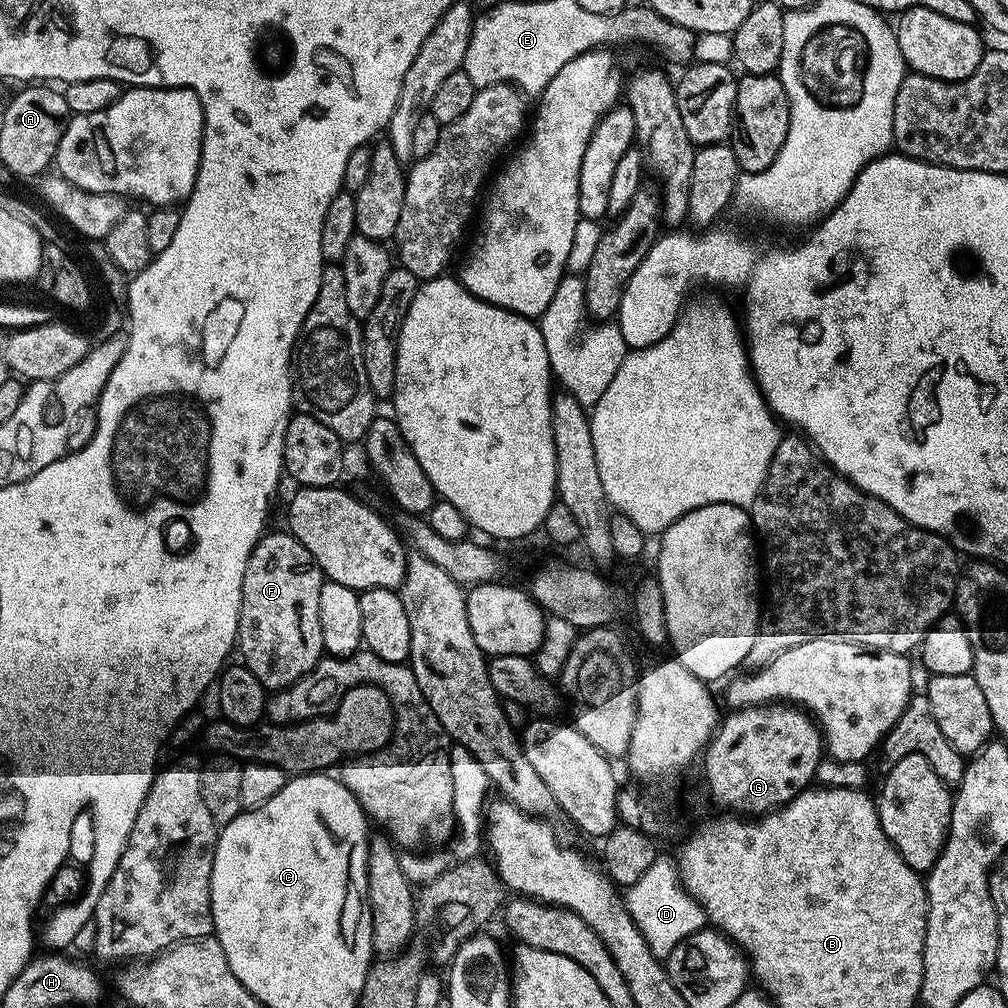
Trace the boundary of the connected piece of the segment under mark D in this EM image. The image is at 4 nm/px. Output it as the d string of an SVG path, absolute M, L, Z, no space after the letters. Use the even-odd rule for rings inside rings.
M657 858L634 882L626 892L628 912L646 938L650 950L658 957L666 958L690 934L700 931L705 927L706 917L702 906L684 888L684 881L680 878L680 870L675 859L664 860Z

